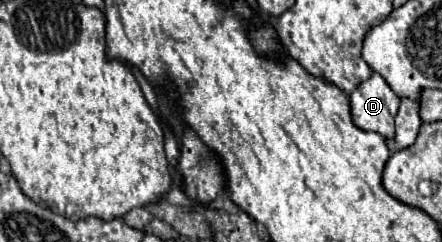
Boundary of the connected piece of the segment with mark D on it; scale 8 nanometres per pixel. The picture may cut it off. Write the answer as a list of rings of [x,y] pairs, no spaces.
[[[380,75],[362,81],[350,95],[352,119],[364,131],[376,131],[386,139],[394,139],[394,117],[400,99]]]

